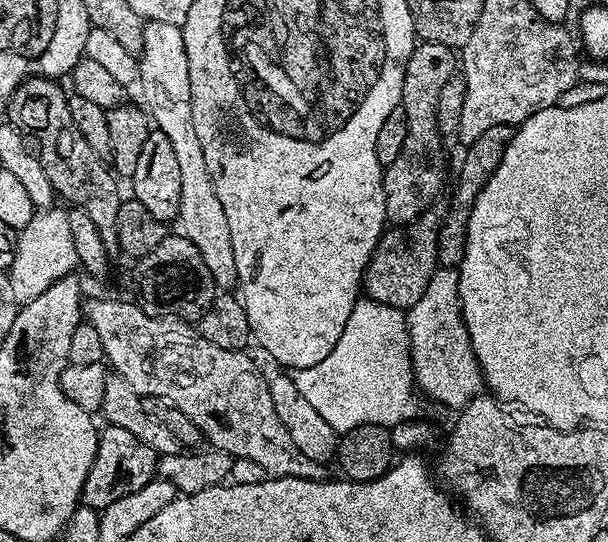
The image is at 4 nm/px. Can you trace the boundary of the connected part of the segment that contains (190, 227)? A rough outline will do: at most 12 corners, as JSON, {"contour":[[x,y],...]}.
{"contour":[[149,22],[138,87],[182,176],[178,220],[220,289],[237,286],[230,225],[190,105],[175,23]]}

